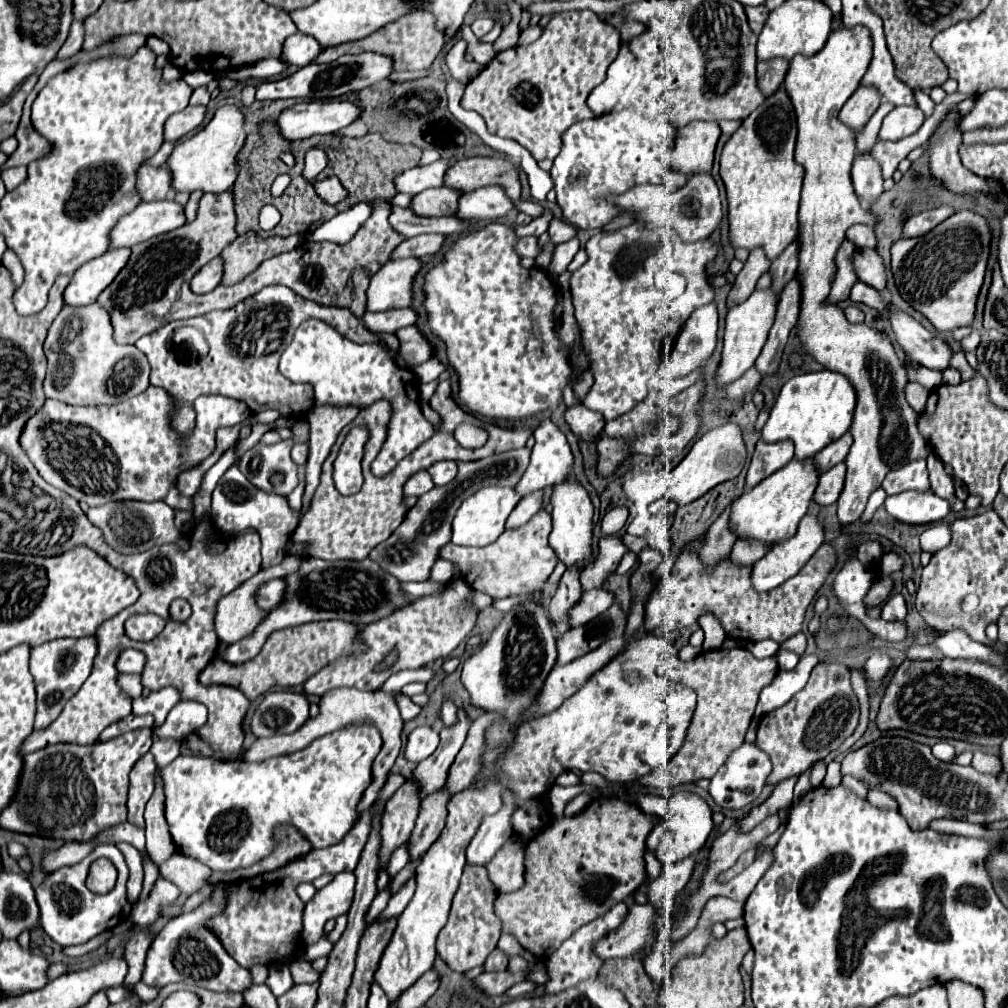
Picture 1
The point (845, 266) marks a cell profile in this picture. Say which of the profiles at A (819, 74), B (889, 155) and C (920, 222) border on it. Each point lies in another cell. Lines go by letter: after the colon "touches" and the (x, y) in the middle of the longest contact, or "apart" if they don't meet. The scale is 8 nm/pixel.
A: touches (835, 274)
B: apart
C: apart

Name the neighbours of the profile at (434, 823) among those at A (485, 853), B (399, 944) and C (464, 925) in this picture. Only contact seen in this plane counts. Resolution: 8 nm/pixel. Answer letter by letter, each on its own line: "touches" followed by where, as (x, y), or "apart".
A: apart
B: touches (442, 829)
C: apart

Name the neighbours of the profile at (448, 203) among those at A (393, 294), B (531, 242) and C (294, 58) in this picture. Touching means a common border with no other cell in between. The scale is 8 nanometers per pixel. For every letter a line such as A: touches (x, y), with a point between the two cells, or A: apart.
A: apart
B: apart
C: apart

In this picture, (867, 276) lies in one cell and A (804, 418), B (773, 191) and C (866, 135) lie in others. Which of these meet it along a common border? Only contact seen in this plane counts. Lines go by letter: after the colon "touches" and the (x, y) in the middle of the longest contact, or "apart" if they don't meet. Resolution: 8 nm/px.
A: apart
B: apart
C: apart

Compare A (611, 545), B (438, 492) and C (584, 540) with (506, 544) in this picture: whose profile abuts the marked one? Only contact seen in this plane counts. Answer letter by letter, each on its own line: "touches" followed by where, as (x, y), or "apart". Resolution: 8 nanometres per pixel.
A: apart
B: touches (440, 547)
C: touches (548, 538)

